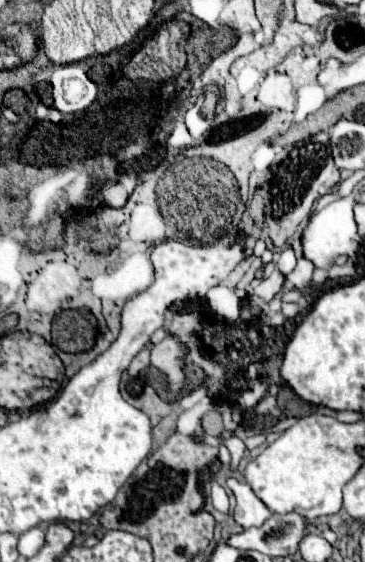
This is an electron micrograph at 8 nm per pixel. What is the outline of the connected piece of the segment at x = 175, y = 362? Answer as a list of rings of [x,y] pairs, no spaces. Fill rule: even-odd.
[[[167,334],[151,350],[151,364],[165,374],[171,392],[181,392],[187,386],[185,360],[187,360],[187,346],[173,334]]]

